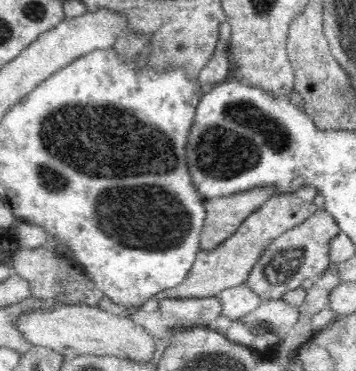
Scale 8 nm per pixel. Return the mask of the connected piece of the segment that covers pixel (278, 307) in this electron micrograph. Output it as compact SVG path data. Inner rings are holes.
M269 299L239 320L257 334L255 345L258 349L255 351L261 352L281 341L293 329L299 315L299 308L285 303L285 300Z

